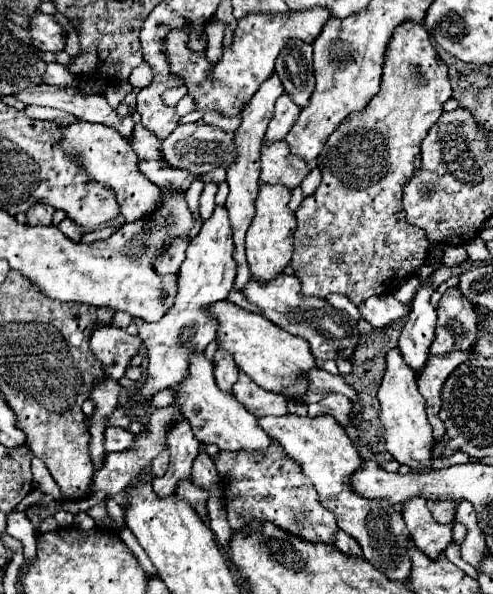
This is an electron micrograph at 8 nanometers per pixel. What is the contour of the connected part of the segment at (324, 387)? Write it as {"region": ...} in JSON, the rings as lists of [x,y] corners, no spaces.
{"region":[[[313,367],[311,371],[305,373],[305,381],[307,381],[307,391],[297,397],[303,403],[317,403],[325,393],[343,393],[345,397],[349,397],[353,403],[357,401],[357,393],[343,381],[341,375],[329,375],[325,369]]]}

